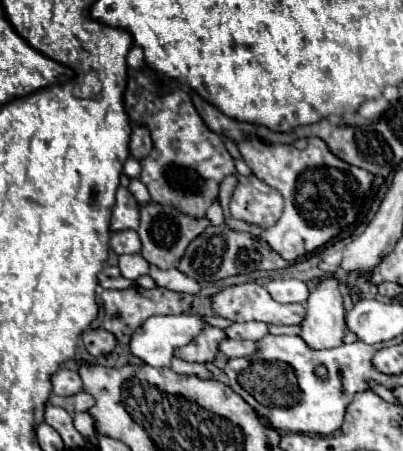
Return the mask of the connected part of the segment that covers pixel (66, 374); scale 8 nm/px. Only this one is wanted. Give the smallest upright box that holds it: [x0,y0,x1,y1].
[51,368,81,396]

